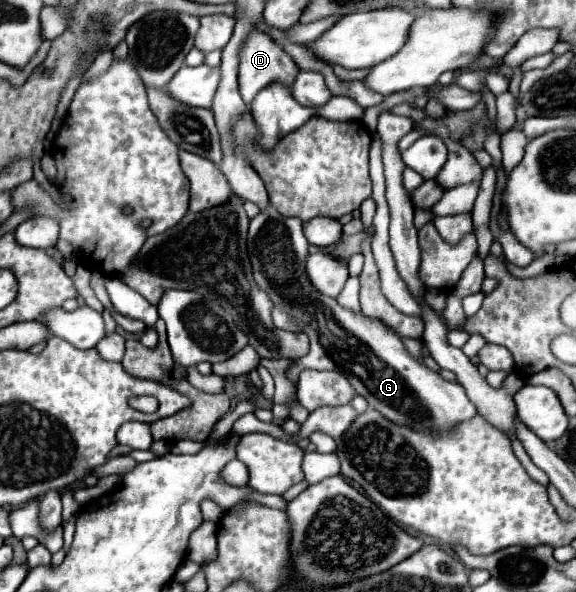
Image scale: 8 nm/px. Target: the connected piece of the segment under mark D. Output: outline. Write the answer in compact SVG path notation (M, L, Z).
M252 31L246 37L246 41L244 41L242 49L240 49L238 59L240 59L240 65L238 65L238 87L240 87L240 95L242 95L242 99L246 103L250 103L256 97L256 93L260 89L264 89L266 85L270 85L272 81L282 81L284 85L290 87L292 79L296 77L296 71L298 71L296 63L290 59L290 55L286 55L284 49L280 45L276 45L262 31Z

